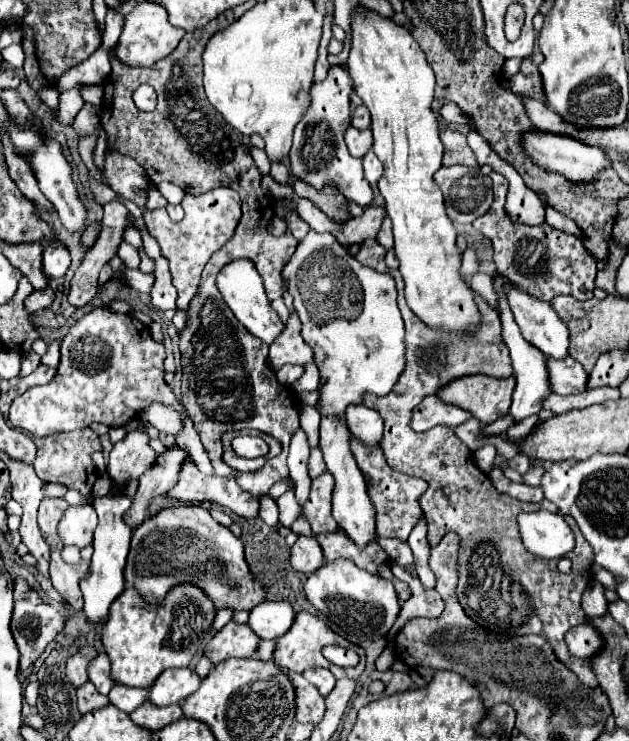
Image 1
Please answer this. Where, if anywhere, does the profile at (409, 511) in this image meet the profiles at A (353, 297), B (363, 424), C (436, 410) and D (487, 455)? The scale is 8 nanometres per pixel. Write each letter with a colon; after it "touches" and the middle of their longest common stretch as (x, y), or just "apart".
A: touches (374, 509)
B: touches (364, 445)
C: apart
D: apart

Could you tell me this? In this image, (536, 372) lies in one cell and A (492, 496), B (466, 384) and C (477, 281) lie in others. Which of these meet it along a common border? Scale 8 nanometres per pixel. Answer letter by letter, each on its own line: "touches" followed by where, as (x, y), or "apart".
A: touches (505, 344)
B: touches (512, 393)
C: touches (496, 294)

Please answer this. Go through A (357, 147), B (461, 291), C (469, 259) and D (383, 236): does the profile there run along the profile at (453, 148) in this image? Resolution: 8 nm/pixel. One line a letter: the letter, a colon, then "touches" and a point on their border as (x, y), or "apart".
A: apart
B: touches (443, 147)
C: apart
D: apart

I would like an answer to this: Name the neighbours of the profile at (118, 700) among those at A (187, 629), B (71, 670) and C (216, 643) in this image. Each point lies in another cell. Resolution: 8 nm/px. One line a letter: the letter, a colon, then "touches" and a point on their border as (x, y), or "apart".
A: touches (130, 686)
B: apart
C: apart

